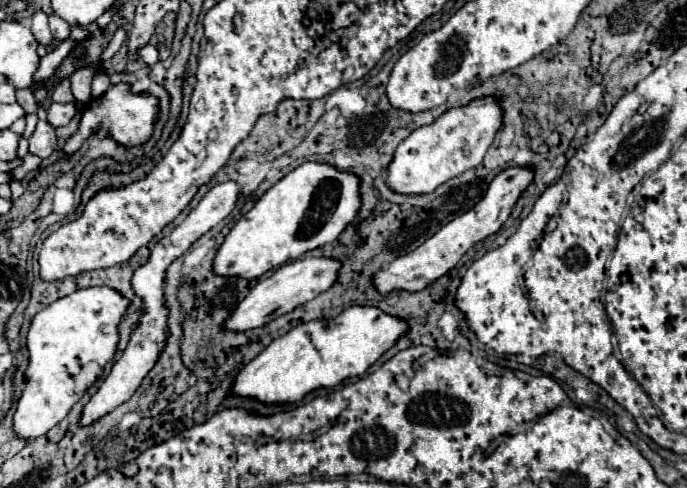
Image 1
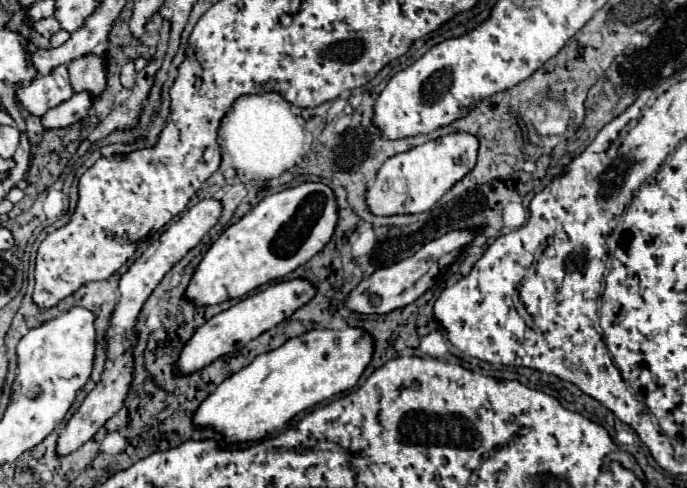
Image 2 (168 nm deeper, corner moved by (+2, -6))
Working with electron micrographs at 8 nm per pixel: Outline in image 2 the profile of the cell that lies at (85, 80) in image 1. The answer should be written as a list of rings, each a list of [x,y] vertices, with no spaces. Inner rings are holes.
[[[85,54],[69,62],[69,78],[75,92],[89,90],[93,96],[105,90],[105,58],[99,54]]]

